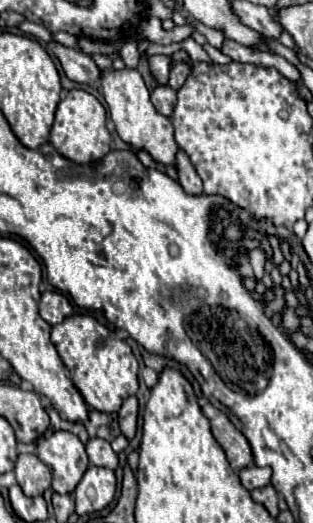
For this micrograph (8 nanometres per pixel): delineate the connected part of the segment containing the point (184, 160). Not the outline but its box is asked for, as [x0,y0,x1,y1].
[175,149,203,195]

